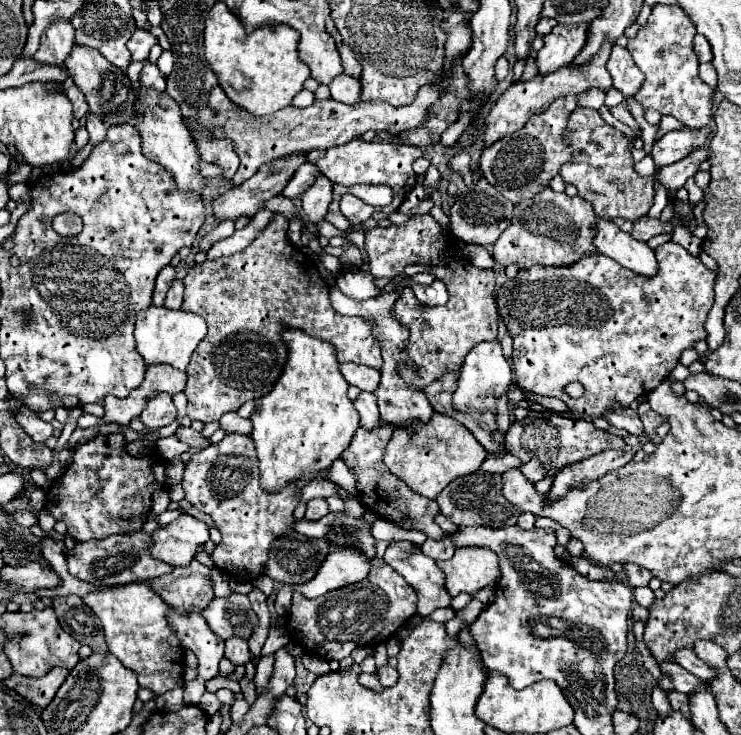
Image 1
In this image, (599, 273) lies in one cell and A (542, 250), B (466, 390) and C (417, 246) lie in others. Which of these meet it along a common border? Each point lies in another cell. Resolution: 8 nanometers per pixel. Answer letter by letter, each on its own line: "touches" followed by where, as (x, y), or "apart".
A: touches (558, 266)
B: touches (512, 371)
C: touches (496, 305)

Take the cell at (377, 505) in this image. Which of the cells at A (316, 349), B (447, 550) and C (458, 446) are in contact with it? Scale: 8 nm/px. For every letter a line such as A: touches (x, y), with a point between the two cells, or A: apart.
A: touches (351, 441)
B: touches (436, 539)
C: touches (397, 475)

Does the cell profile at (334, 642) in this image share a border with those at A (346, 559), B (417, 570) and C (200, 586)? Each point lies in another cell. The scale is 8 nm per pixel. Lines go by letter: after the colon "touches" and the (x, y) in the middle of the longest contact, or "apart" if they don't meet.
A: touches (334, 589)
B: touches (401, 575)
C: apart

